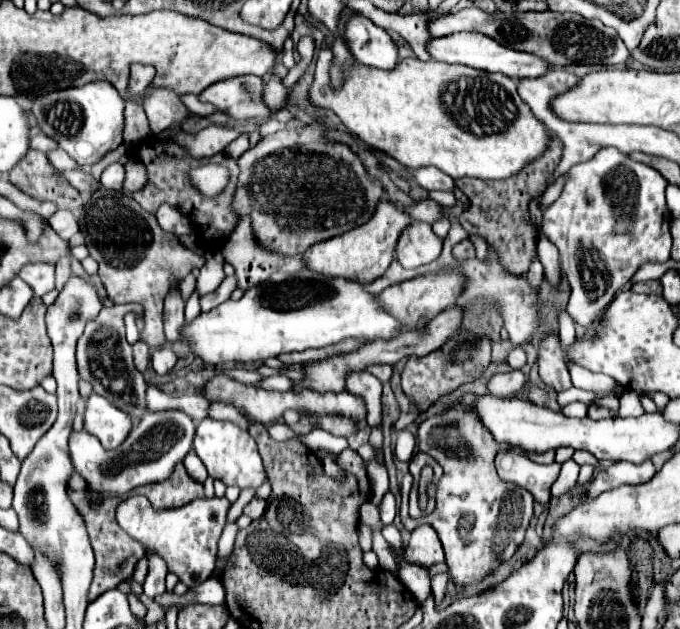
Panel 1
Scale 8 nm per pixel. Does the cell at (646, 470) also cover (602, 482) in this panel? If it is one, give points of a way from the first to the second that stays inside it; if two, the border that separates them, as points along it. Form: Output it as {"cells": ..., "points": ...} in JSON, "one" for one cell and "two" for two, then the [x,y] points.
{"cells":"one","points":[[624,472]]}

